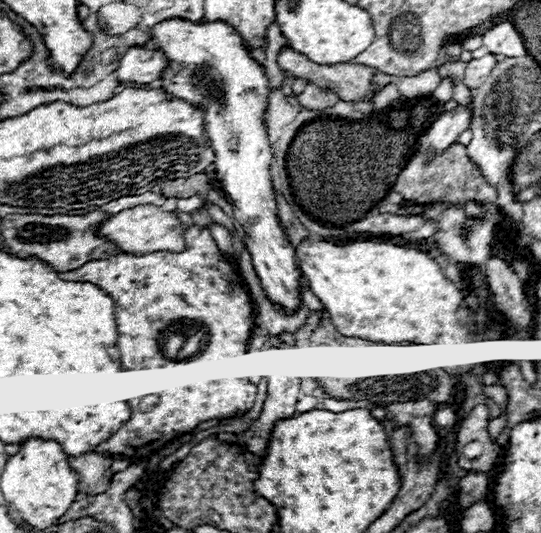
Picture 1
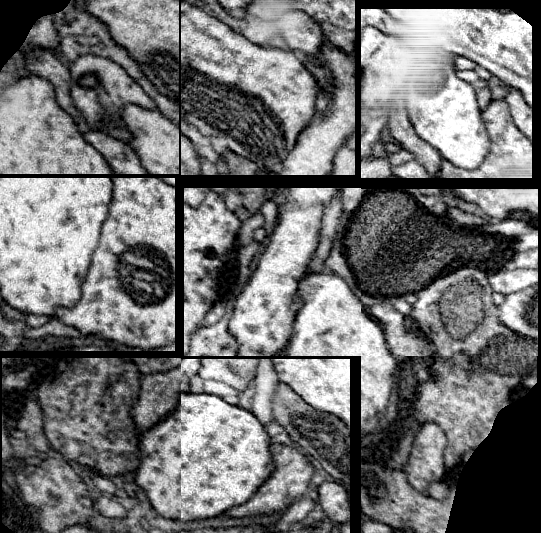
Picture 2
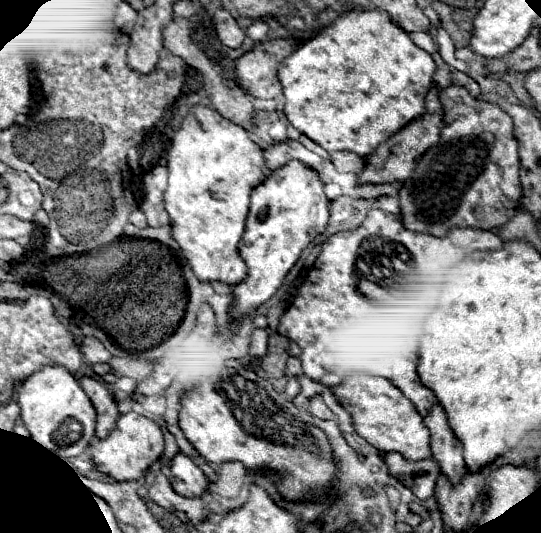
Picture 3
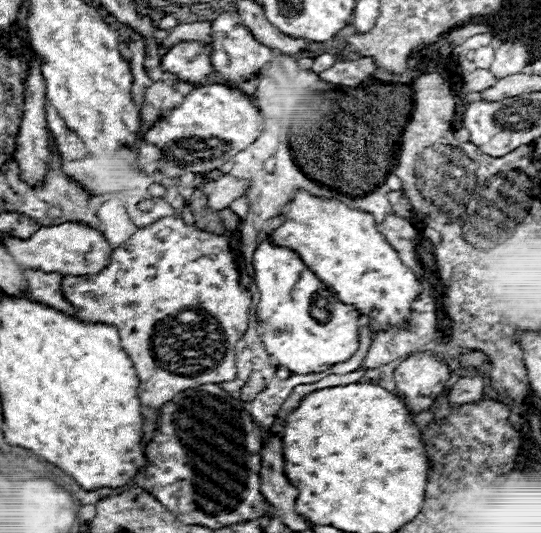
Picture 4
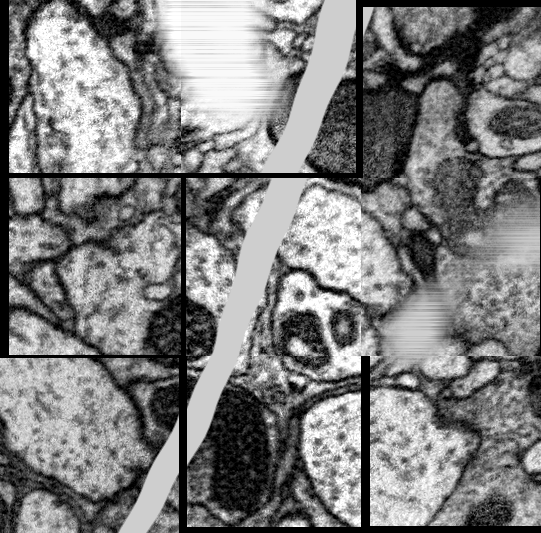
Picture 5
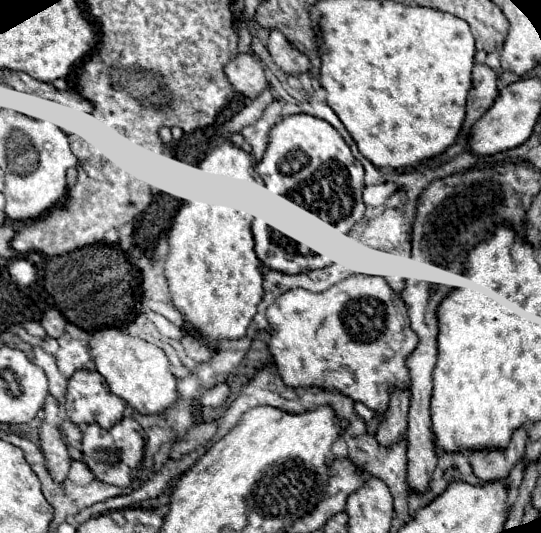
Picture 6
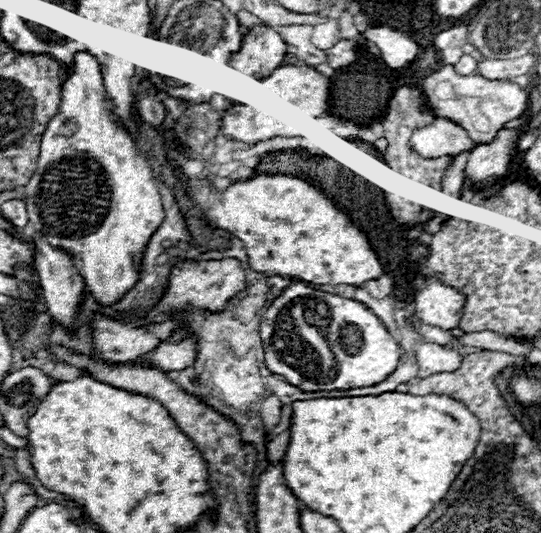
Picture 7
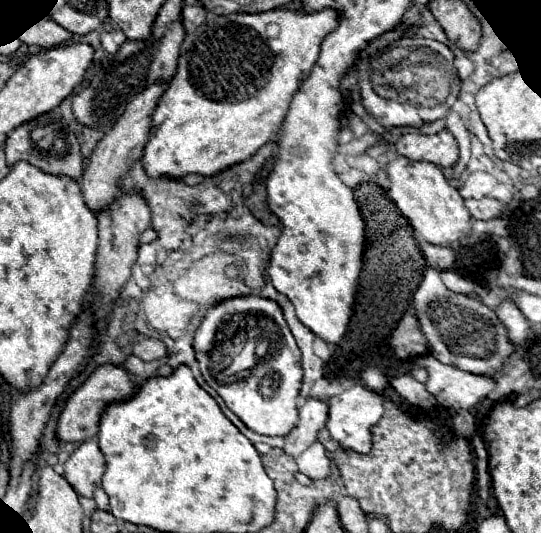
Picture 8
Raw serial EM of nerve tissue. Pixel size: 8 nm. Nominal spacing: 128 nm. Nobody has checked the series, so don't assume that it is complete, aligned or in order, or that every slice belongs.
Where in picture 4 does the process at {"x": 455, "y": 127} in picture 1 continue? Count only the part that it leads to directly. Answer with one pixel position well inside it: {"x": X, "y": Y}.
{"x": 511, "y": 86}

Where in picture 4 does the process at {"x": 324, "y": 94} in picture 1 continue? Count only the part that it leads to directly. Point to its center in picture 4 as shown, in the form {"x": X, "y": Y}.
{"x": 345, "y": 74}

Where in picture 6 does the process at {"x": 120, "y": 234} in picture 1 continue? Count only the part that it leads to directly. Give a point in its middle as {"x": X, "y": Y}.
{"x": 369, "y": 510}

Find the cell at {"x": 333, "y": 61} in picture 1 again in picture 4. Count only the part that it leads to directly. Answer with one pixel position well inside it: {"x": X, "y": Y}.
{"x": 309, "y": 6}

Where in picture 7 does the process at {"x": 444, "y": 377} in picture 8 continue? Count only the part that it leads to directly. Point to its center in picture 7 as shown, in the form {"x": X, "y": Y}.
{"x": 489, "y": 164}

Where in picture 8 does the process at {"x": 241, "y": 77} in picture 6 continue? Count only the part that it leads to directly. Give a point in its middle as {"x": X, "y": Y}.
{"x": 354, "y": 411}

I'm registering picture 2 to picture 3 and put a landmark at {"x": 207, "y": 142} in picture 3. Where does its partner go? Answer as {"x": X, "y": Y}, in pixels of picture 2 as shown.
{"x": 341, "y": 383}

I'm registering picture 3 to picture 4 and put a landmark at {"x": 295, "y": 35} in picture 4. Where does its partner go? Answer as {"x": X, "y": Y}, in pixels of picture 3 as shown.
{"x": 86, "y": 408}

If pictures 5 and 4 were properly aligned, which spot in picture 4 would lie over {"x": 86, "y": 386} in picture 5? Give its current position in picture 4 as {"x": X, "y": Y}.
{"x": 101, "y": 386}

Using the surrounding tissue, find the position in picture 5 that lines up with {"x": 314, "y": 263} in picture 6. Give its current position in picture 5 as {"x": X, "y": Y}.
{"x": 278, "y": 325}

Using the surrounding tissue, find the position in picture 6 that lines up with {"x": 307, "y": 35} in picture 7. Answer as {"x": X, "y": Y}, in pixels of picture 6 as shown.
{"x": 50, "y": 360}

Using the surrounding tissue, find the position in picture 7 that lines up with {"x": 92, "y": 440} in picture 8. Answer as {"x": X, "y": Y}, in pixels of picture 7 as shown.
{"x": 311, "y": 517}

